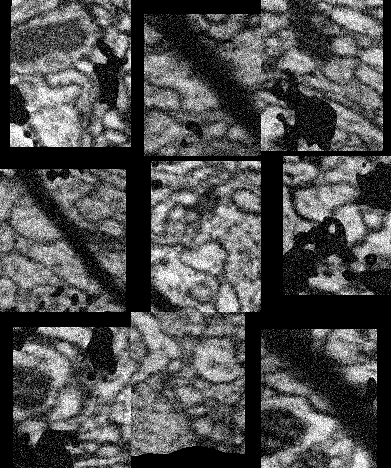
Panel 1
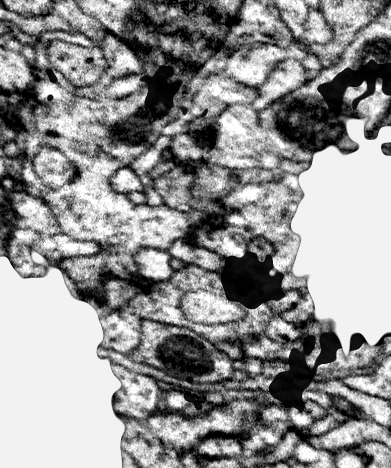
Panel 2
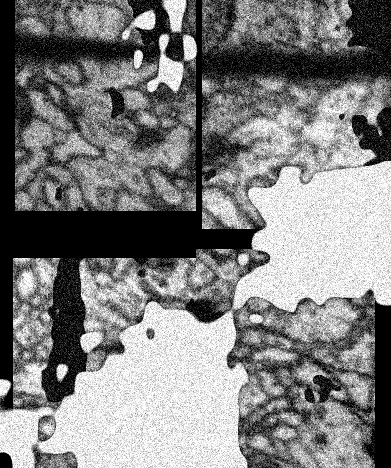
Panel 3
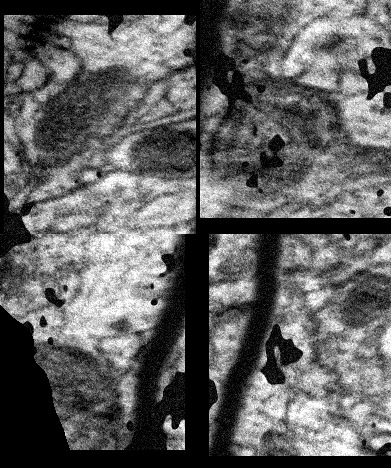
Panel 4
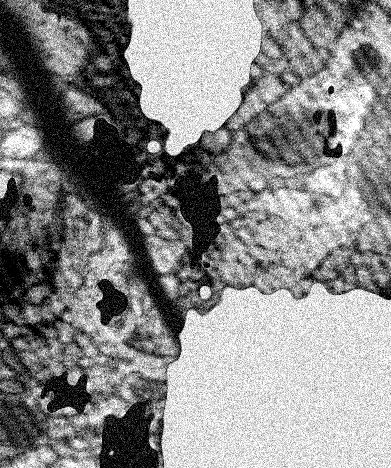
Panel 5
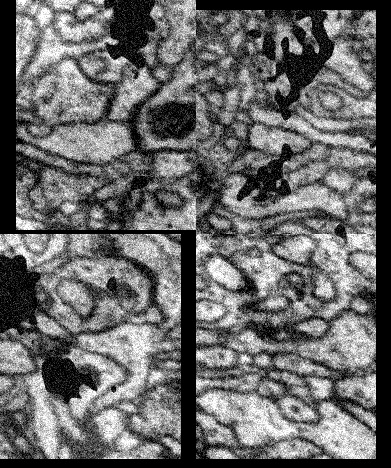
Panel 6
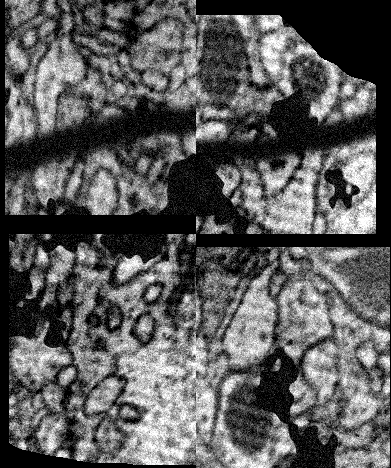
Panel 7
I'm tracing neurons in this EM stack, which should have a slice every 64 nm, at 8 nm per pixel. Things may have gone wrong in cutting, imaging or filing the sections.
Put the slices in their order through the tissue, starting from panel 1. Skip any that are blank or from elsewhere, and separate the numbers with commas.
1, 6, 7, 3, 2, 5, 4

